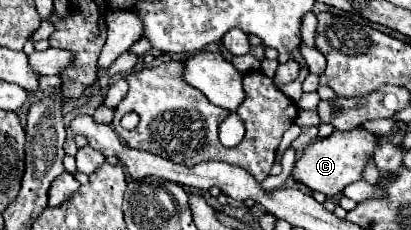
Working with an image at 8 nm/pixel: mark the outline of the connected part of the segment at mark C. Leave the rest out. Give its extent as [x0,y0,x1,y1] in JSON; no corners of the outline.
[291,127,377,197]

